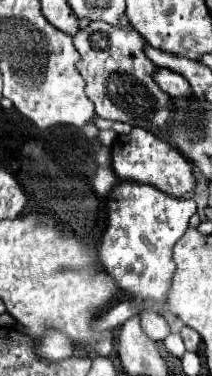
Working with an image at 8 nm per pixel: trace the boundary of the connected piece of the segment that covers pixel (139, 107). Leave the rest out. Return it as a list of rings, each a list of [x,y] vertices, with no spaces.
[[[90,22],[84,30],[80,30],[74,36],[74,46],[80,52],[78,60],[78,72],[86,80],[86,96],[94,102],[96,114],[106,118],[106,120],[116,120],[116,122],[126,122],[130,126],[140,126],[150,132],[158,132],[160,128],[166,128],[168,118],[172,116],[170,104],[172,98],[166,96],[158,84],[152,80],[152,70],[156,68],[144,54],[144,40],[134,32],[132,28],[114,28],[106,22]]]

